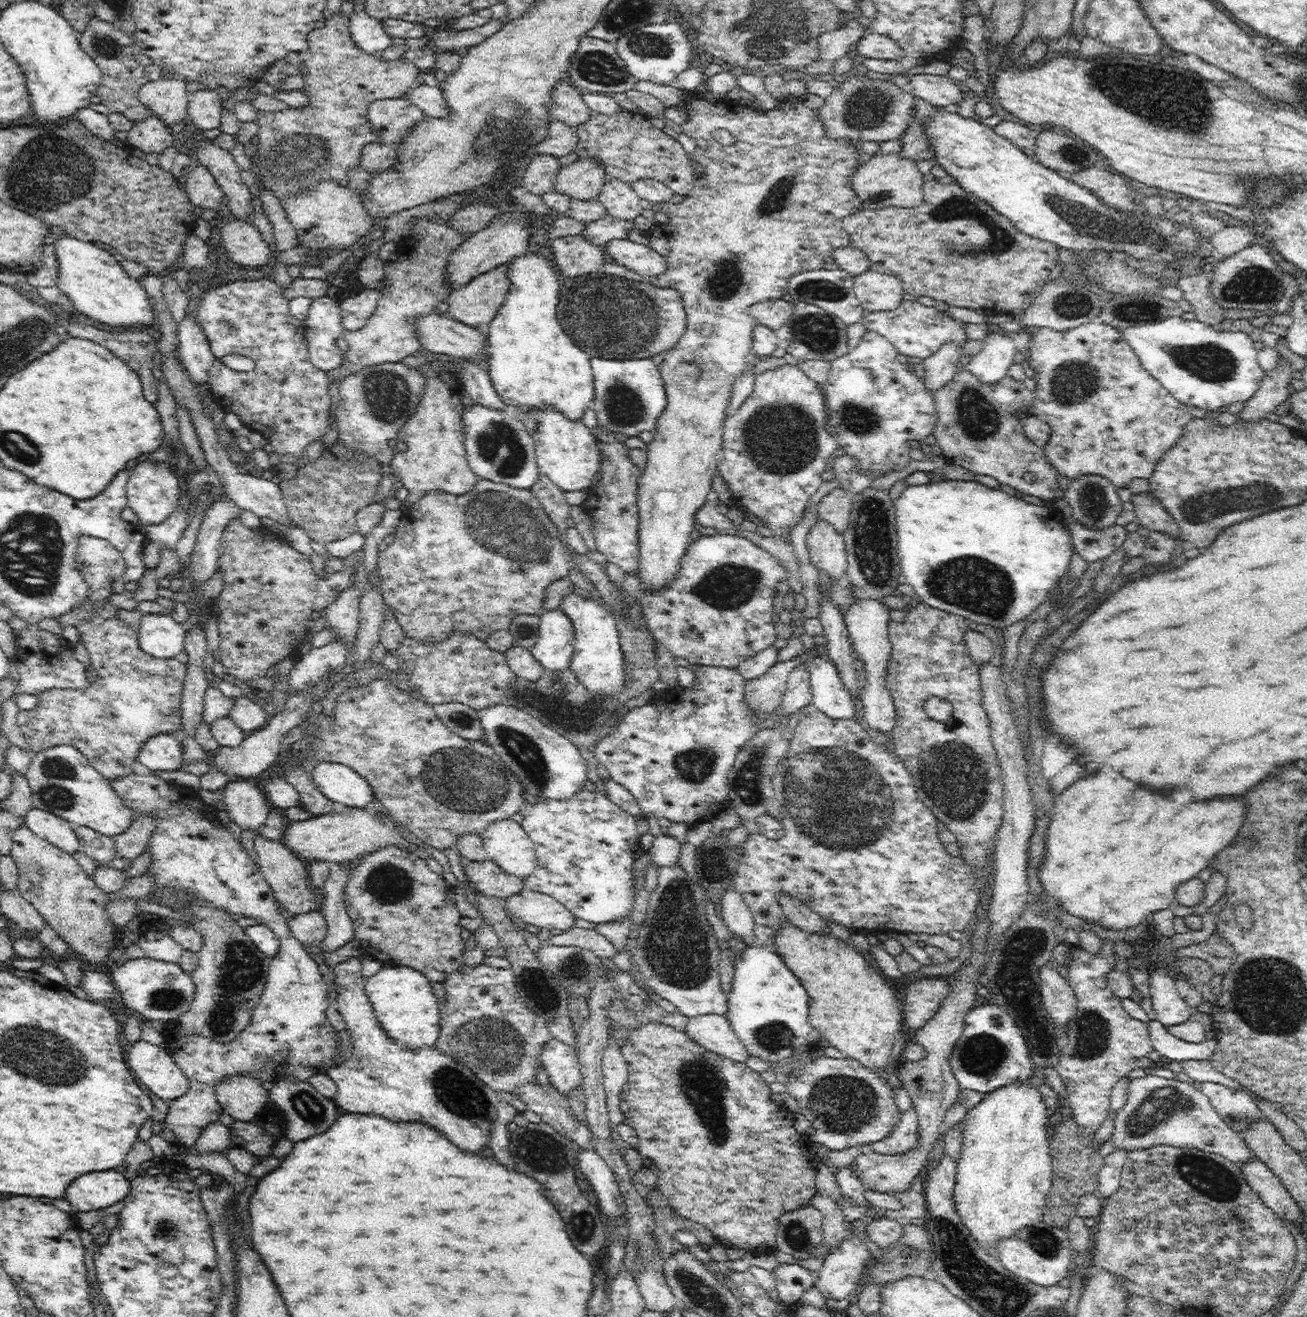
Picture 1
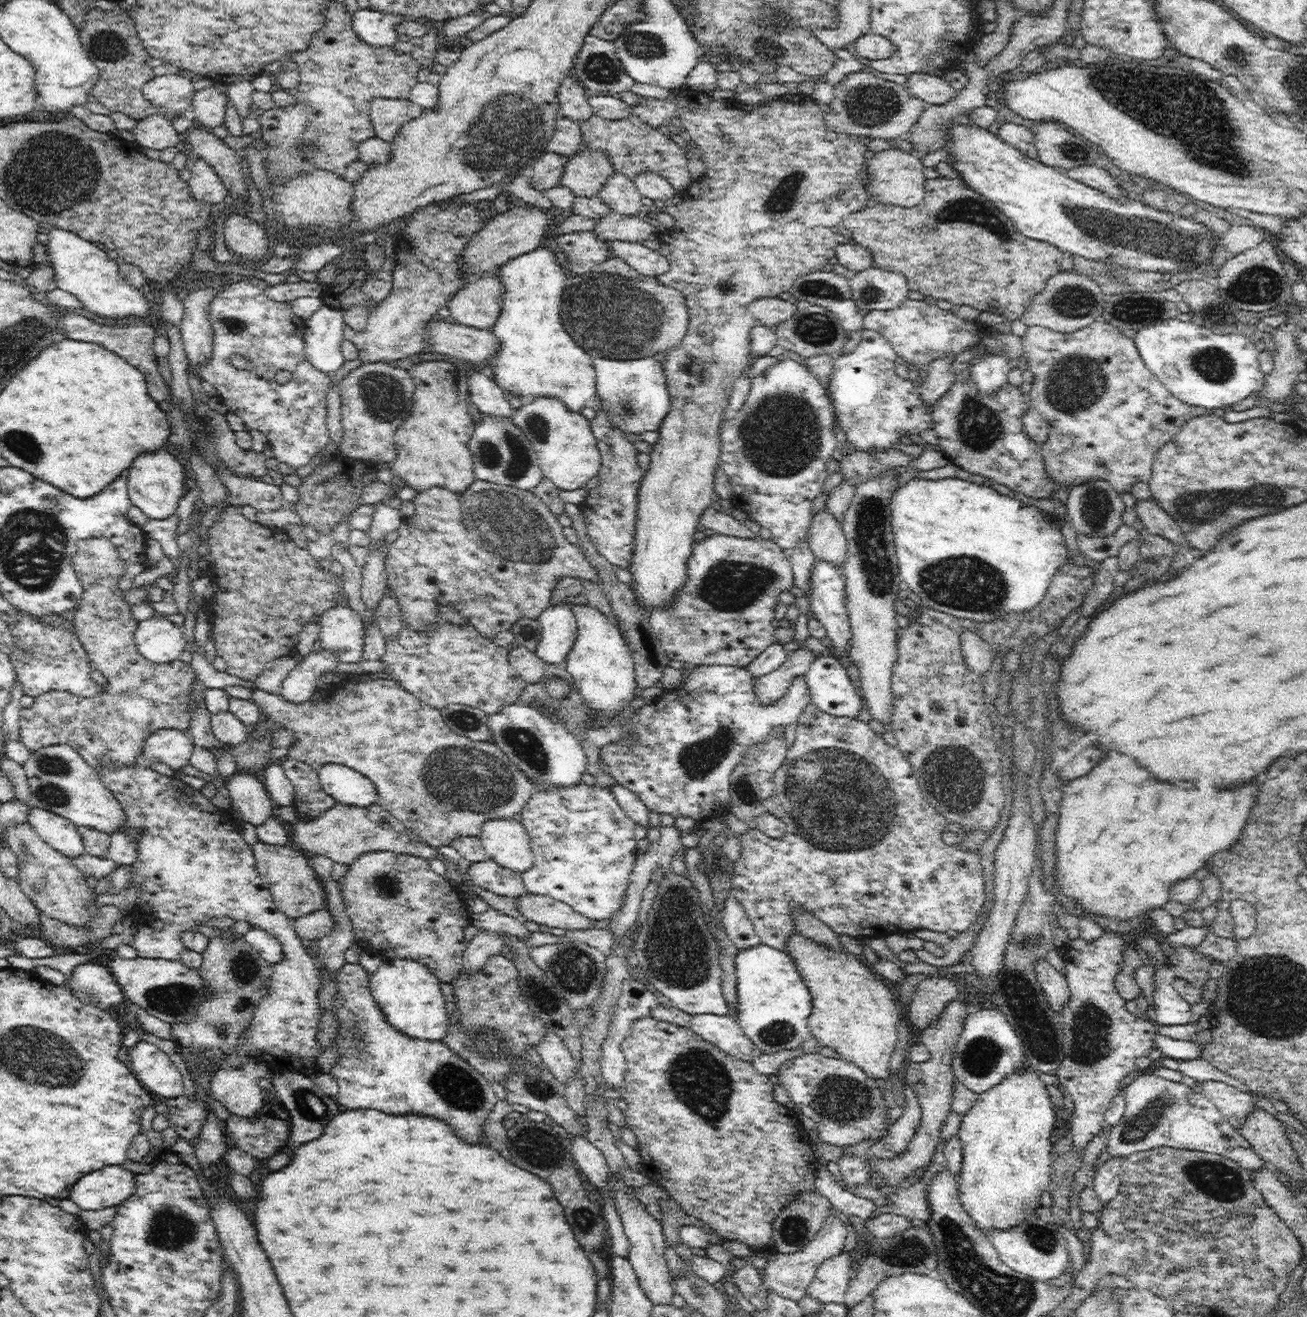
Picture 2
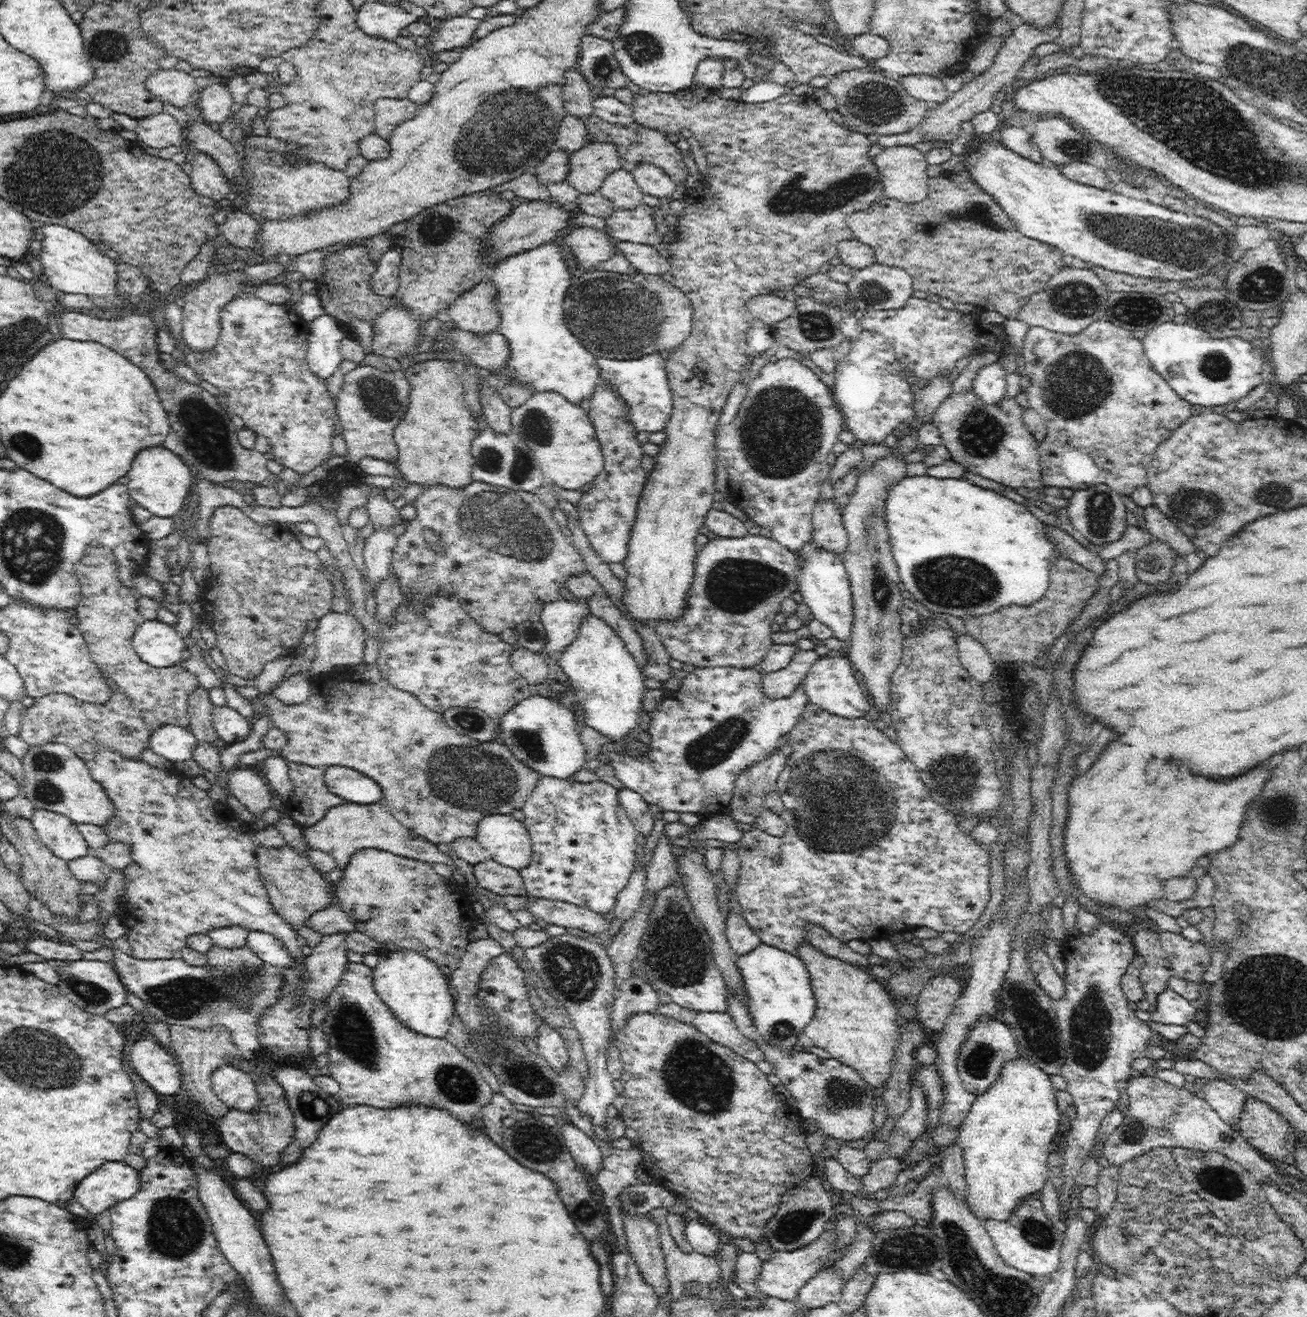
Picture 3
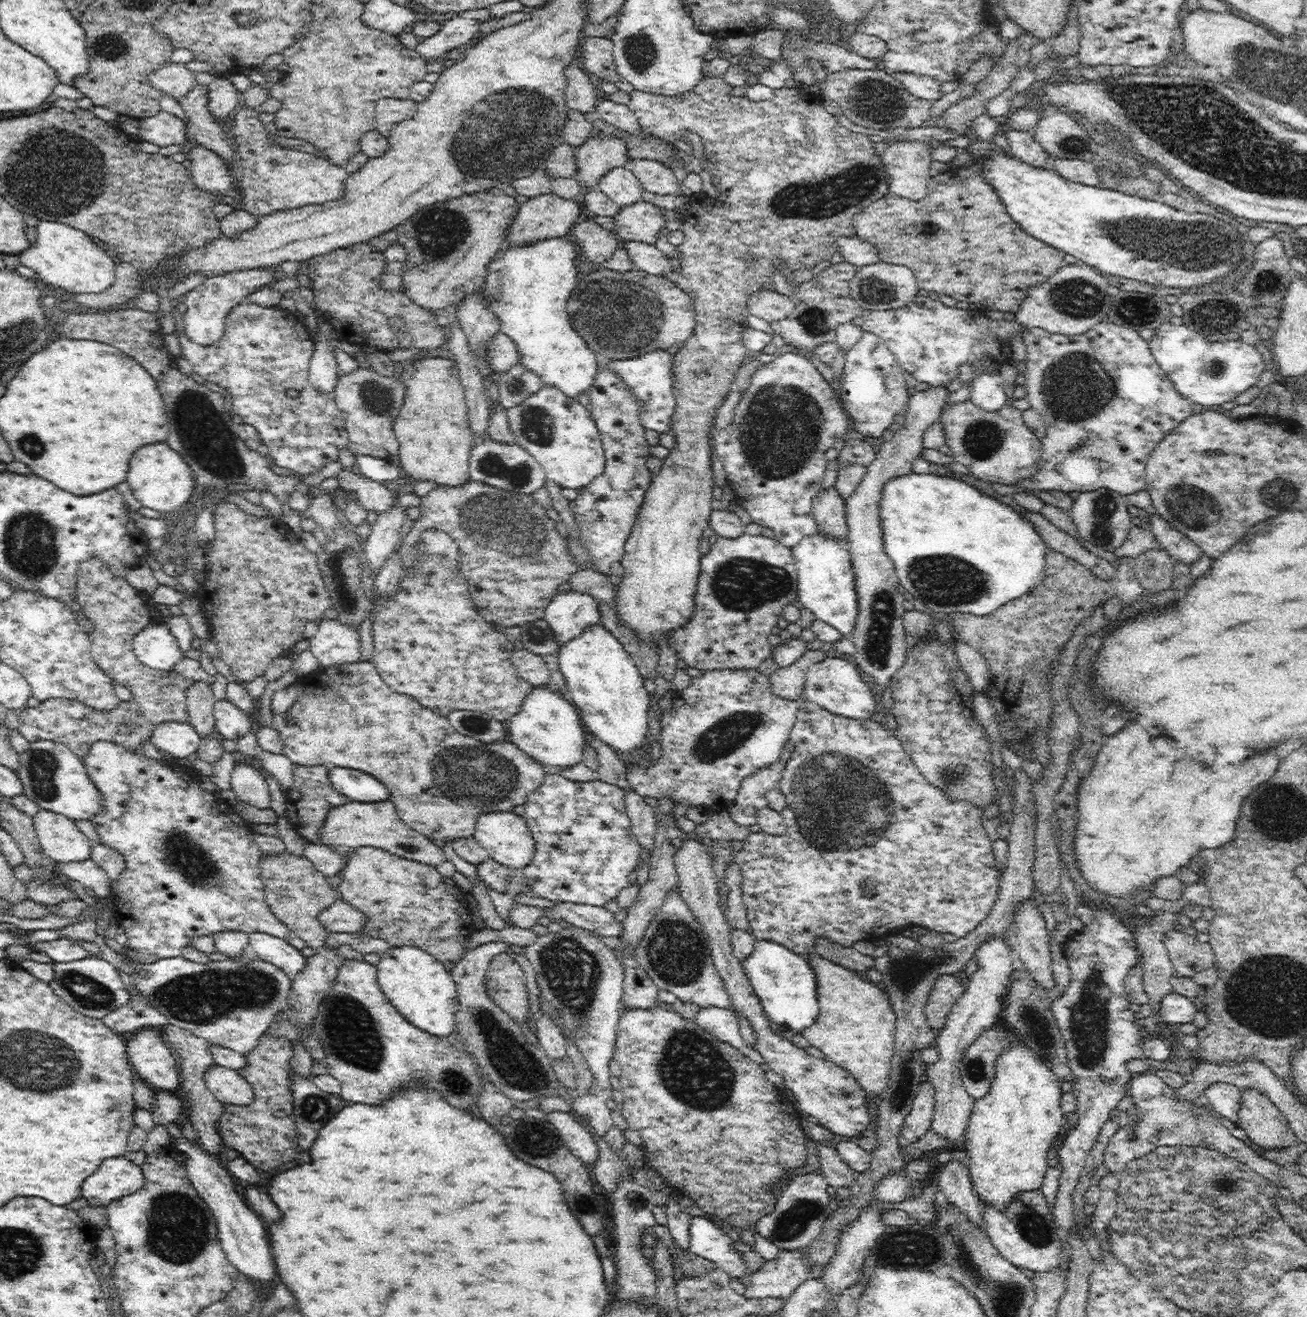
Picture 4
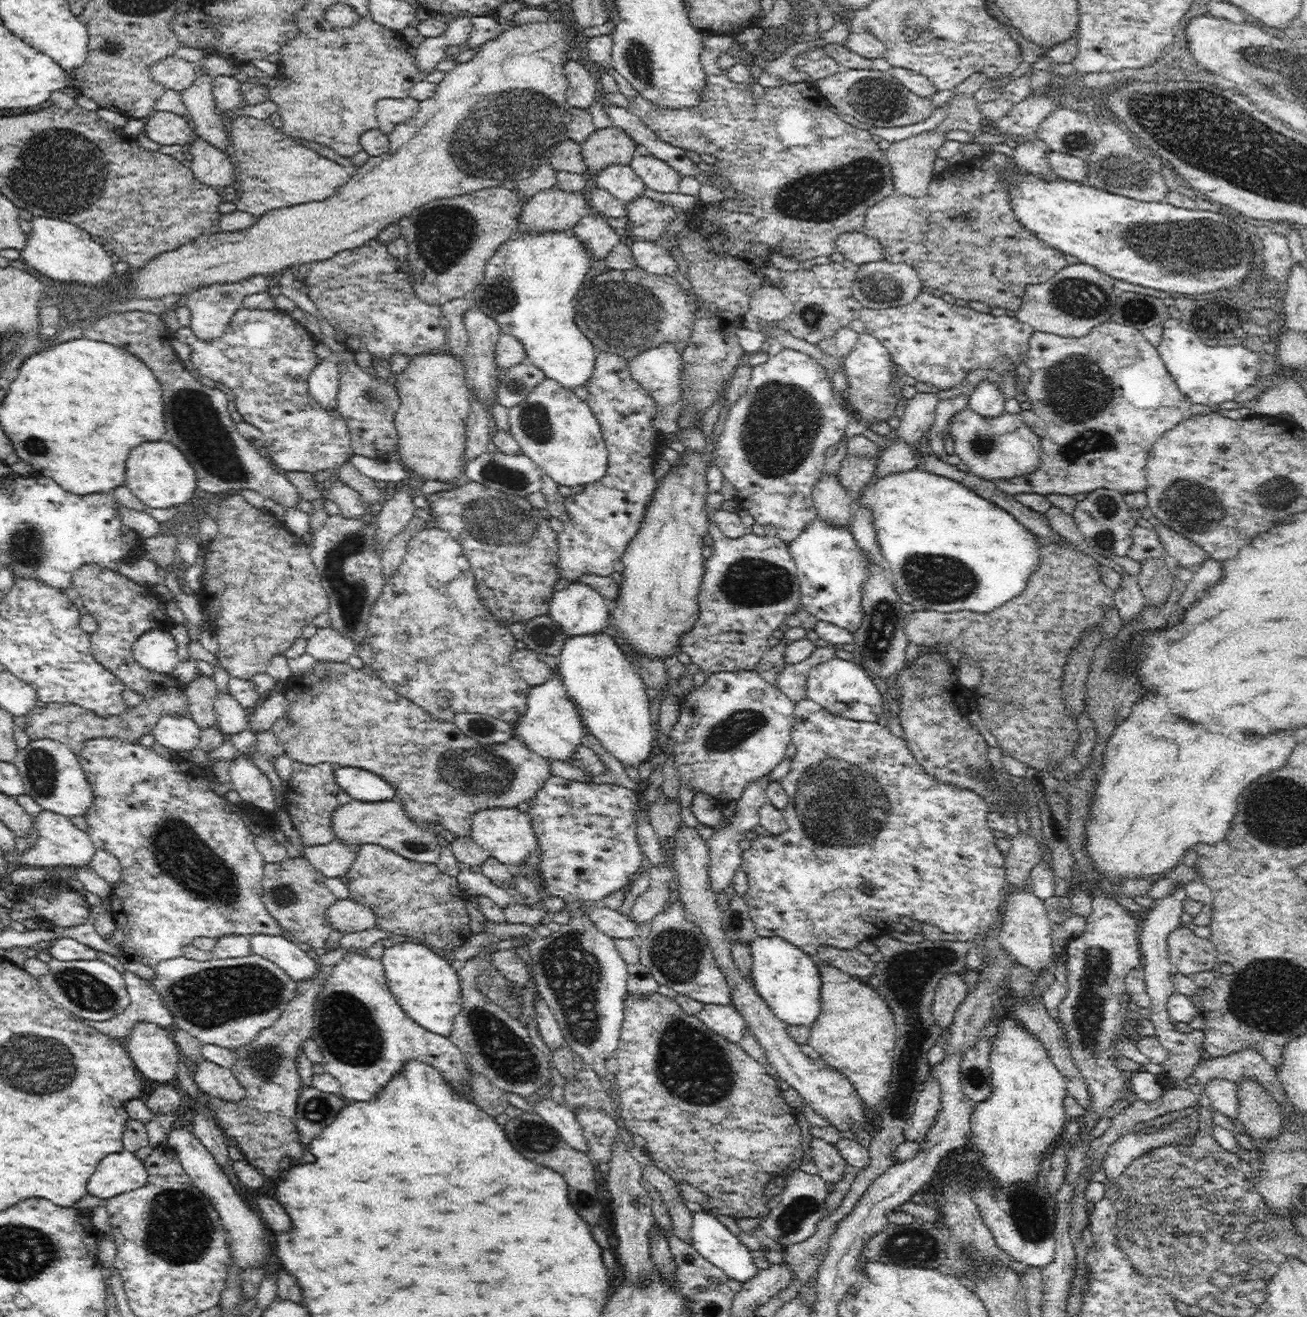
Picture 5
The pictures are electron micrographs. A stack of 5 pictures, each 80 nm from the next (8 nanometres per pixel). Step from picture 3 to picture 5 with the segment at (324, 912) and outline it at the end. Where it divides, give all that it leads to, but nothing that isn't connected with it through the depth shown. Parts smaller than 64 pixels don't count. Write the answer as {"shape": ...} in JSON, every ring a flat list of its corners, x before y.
{"shape":[[352,898,337,899,328,907,326,918,334,929,344,934,376,927,376,915]]}

